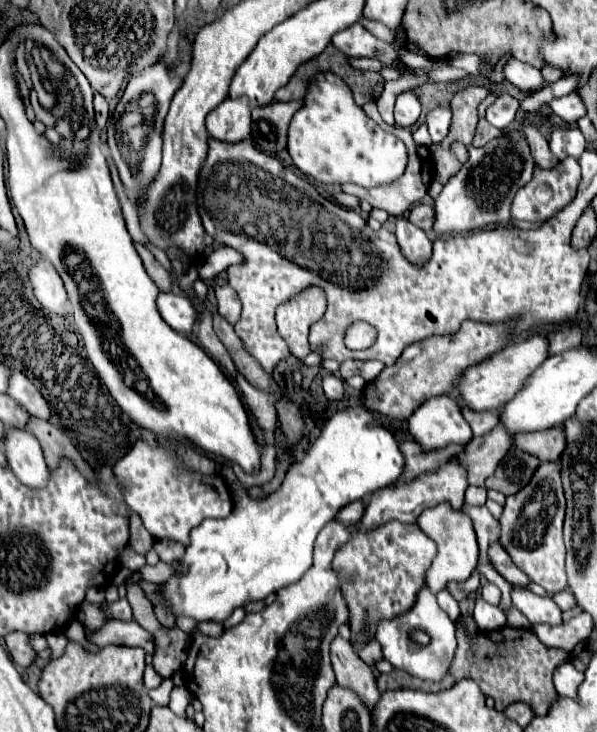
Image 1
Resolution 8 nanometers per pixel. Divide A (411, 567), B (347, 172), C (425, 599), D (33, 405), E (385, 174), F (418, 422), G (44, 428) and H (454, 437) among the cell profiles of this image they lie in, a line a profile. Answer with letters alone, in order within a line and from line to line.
A
B E
C
D
F H
G

